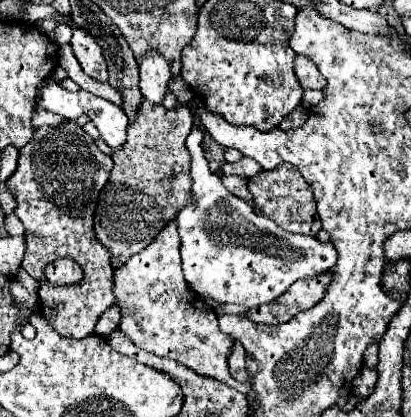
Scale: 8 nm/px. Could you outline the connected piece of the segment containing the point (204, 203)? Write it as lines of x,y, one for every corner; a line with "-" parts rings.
193,127
185,143
191,153
191,203
177,215
181,267
189,287
219,303
259,307
275,301
297,279
331,271
337,261
333,243
319,243
311,235
283,231
263,213
255,213
247,201
227,191
219,175
209,169
201,141
203,131

